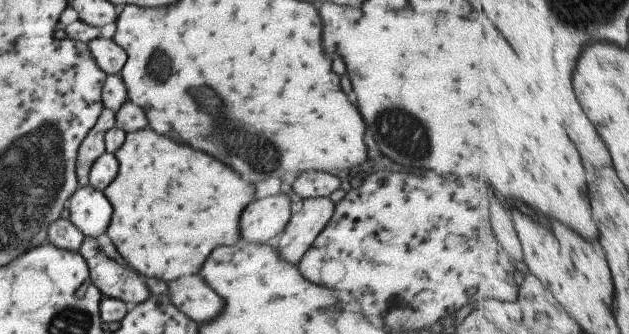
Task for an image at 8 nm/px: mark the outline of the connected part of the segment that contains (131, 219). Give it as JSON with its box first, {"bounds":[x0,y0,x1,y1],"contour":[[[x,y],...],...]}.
{"bounds":[103,128,254,278],"contour":[[[151,128],[128,131],[122,144],[113,152],[118,168],[115,179],[103,190],[113,211],[105,234],[128,268],[148,278],[180,278],[198,272],[206,256],[222,244],[236,244],[238,218],[242,210],[254,200],[254,186],[244,182],[240,174],[232,172],[220,160],[200,150],[180,150],[178,142],[168,134],[156,134]]]}

